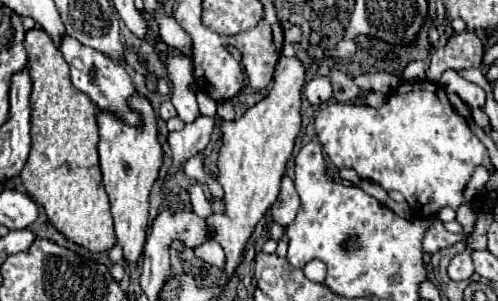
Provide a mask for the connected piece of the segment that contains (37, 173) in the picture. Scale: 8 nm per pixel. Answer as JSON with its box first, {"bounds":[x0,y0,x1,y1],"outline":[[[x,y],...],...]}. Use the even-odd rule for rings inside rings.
{"bounds":[21,27,115,253],"outline":[[[33,27],[25,33],[27,61],[33,77],[31,93],[31,153],[21,171],[27,193],[43,205],[51,223],[73,243],[103,253],[115,245],[115,229],[109,213],[109,197],[101,181],[97,157],[97,107],[73,87],[69,65],[51,37]]]}

